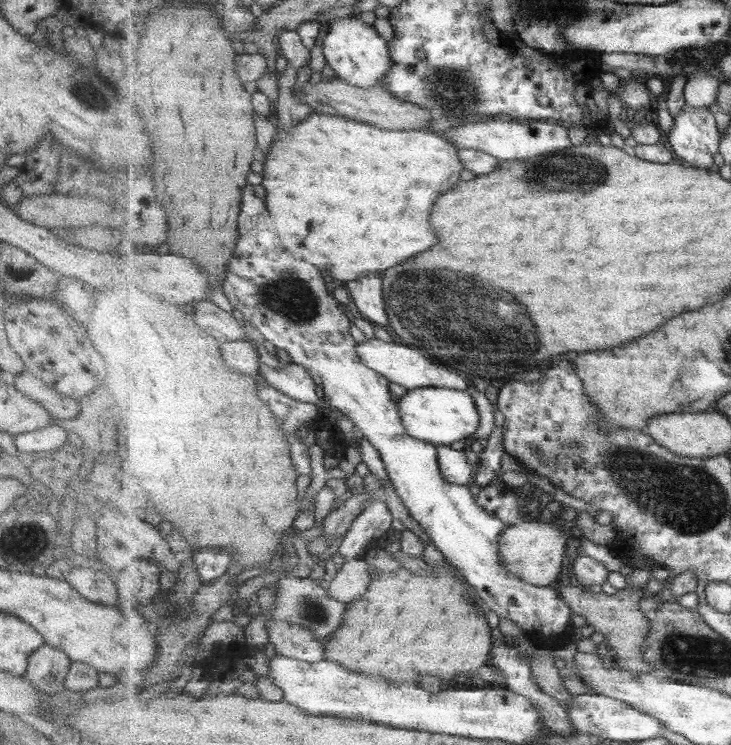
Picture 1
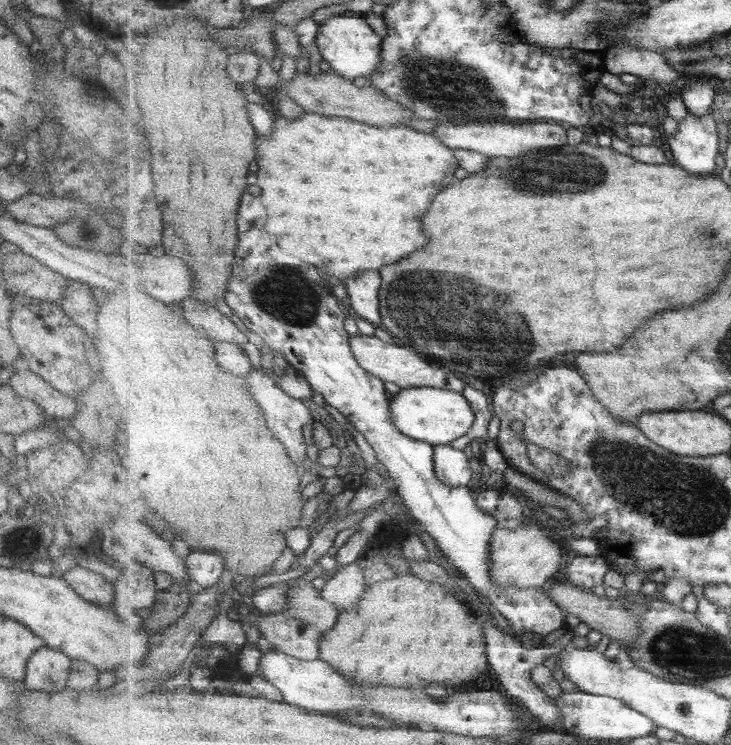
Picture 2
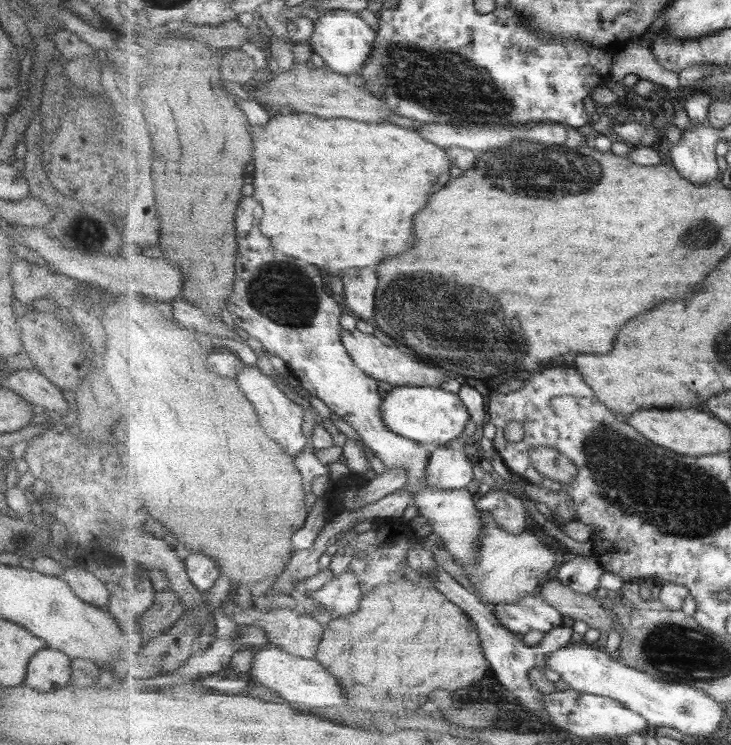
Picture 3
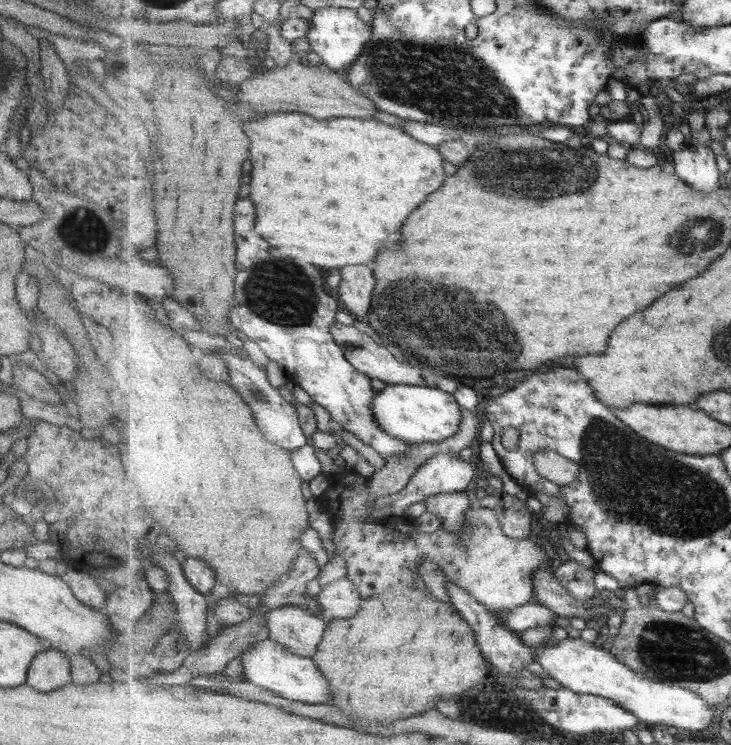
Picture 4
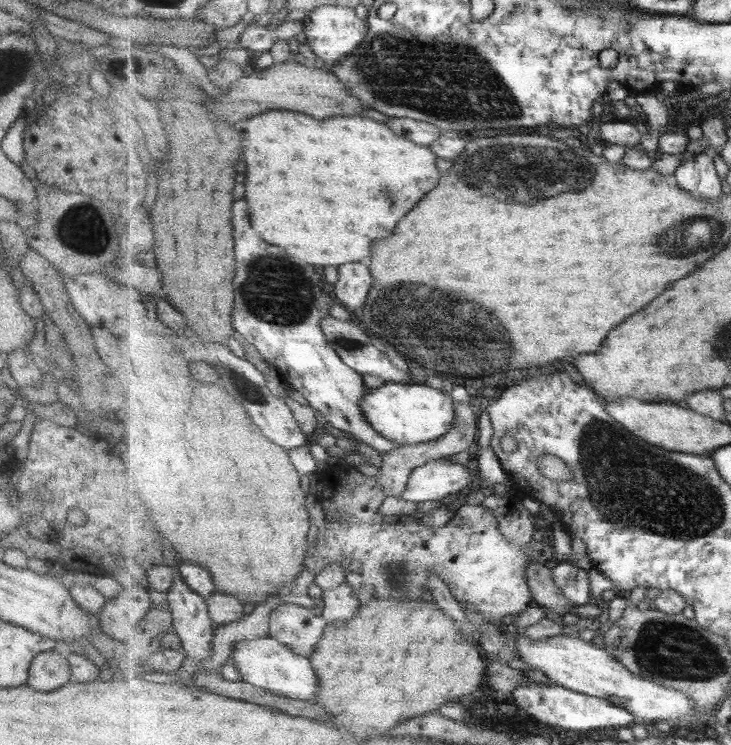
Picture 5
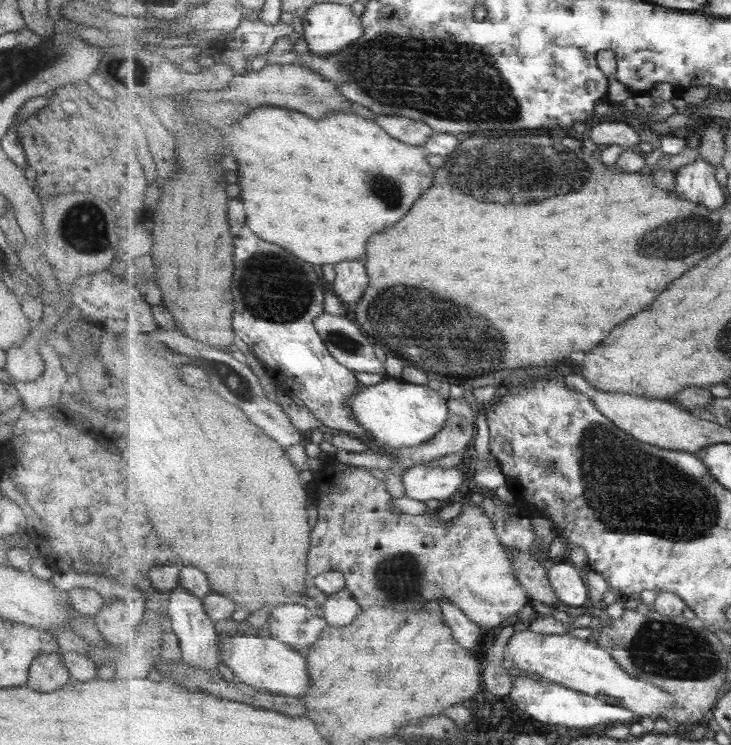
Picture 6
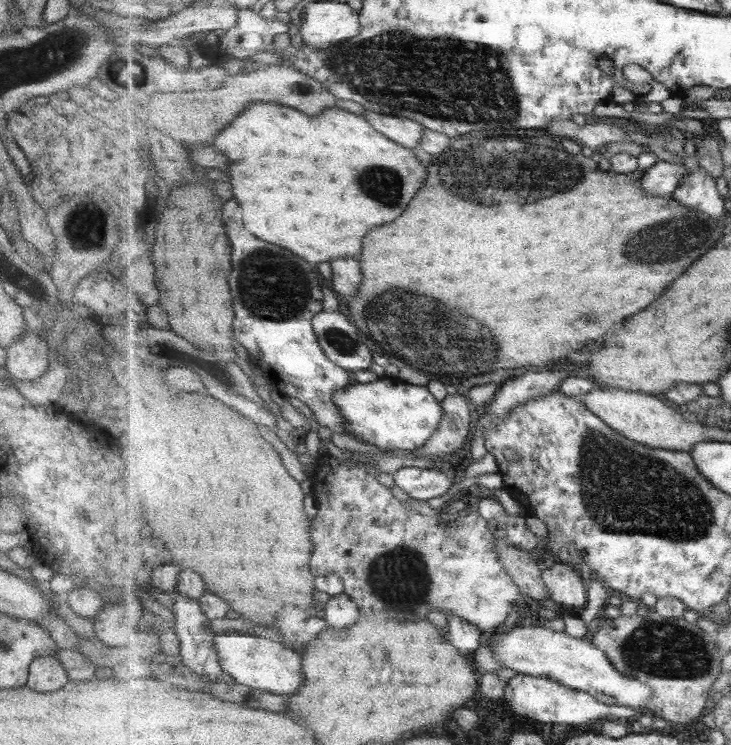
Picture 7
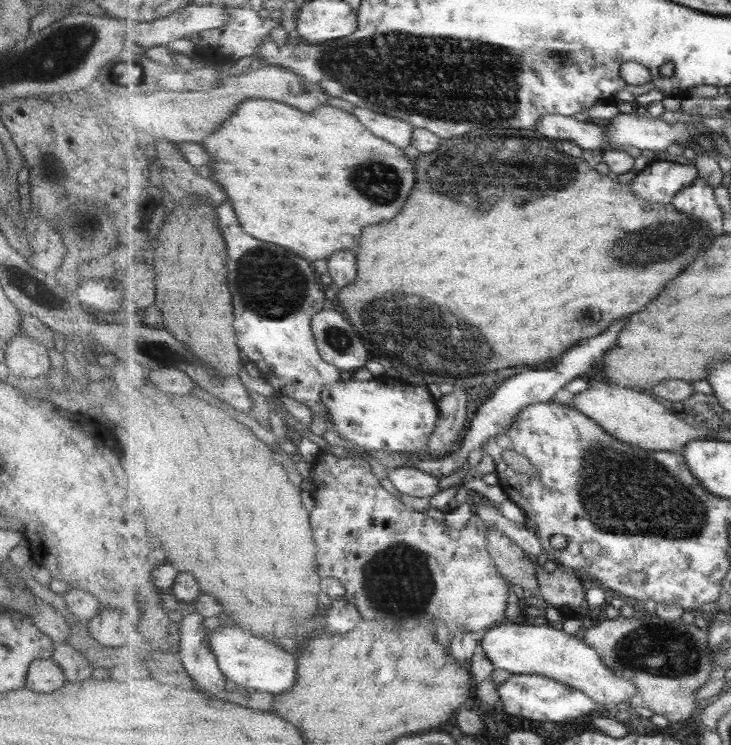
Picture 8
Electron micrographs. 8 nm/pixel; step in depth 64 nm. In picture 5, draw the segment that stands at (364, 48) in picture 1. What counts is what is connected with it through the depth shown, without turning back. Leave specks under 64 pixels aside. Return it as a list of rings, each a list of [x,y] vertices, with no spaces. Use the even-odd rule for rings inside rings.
[[[333,4],[319,6],[310,15],[303,18],[303,23],[305,23],[304,33],[307,44],[318,56],[319,62],[323,62],[326,66],[333,66],[337,62],[345,60],[347,56],[355,52],[355,48],[359,48],[359,44],[363,43],[369,34],[369,25],[366,21],[357,18],[354,8],[347,8],[347,6]]]

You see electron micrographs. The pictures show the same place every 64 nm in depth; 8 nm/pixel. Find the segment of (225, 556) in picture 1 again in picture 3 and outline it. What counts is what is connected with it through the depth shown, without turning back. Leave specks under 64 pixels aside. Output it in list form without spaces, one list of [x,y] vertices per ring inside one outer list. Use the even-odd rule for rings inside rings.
[[[191,553],[193,556],[185,558],[187,572],[193,585],[203,594],[209,592],[209,588],[215,587],[217,578],[222,572],[219,563],[205,553]]]

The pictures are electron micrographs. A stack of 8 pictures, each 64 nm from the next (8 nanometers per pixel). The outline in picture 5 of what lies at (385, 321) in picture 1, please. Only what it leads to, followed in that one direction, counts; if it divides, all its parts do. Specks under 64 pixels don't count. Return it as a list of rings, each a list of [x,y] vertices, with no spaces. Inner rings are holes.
[[[361,262],[345,263],[337,269],[339,278],[334,284],[336,300],[358,321],[373,286],[371,270]]]

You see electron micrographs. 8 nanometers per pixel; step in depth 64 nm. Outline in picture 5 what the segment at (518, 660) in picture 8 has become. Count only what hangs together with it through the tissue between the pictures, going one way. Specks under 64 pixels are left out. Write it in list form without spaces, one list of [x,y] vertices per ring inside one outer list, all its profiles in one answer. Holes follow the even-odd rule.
[[[517,633],[515,636],[518,658],[532,666],[533,669],[543,672],[551,682],[559,686],[584,695],[607,699],[632,712],[642,723],[656,723],[664,720],[673,726],[679,726],[678,728],[681,728],[681,724],[686,726],[695,723],[703,724],[701,720],[705,716],[697,718],[697,709],[693,705],[693,699],[687,693],[634,675],[607,648],[597,648],[591,641],[585,642],[572,634],[559,634],[539,638],[539,640],[530,640],[524,634]]]

